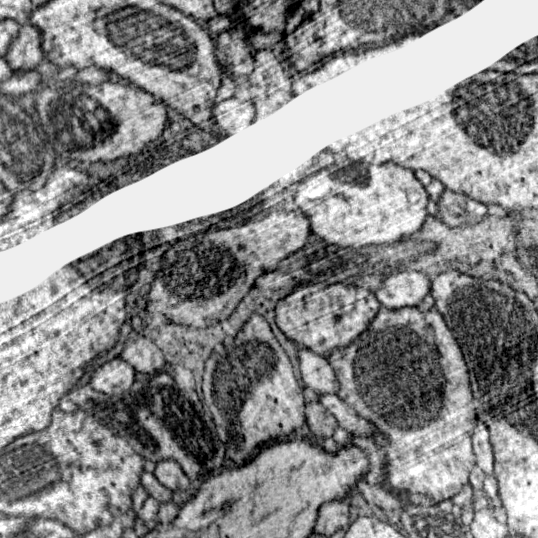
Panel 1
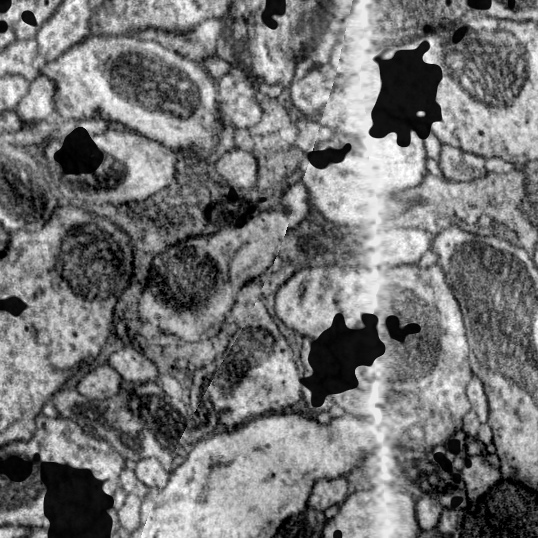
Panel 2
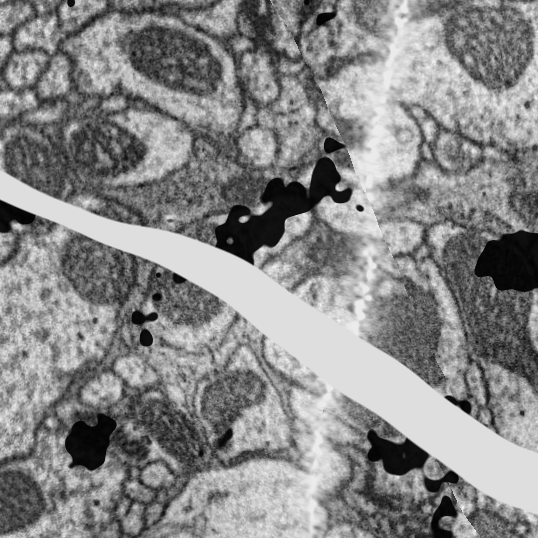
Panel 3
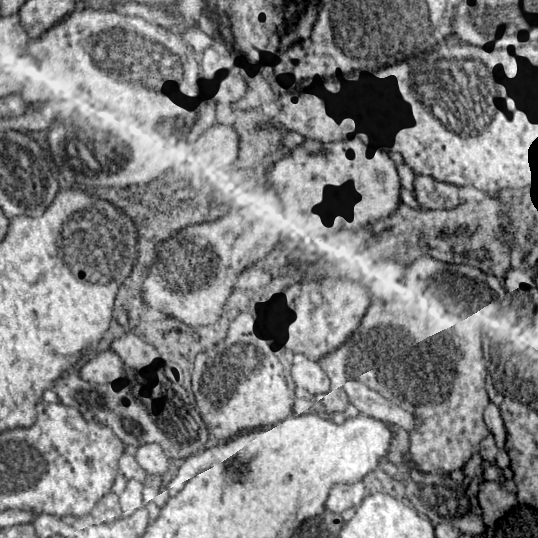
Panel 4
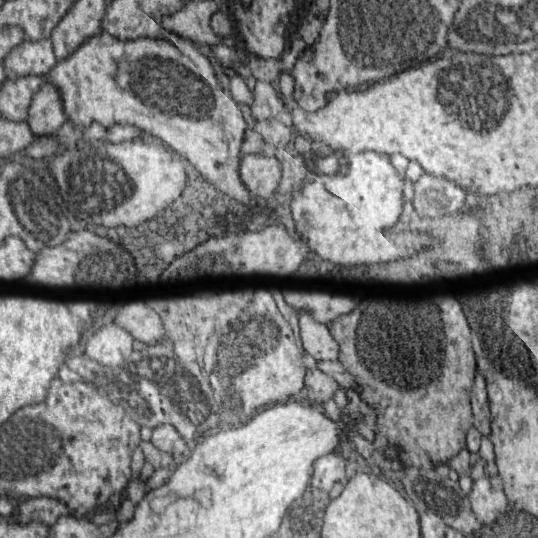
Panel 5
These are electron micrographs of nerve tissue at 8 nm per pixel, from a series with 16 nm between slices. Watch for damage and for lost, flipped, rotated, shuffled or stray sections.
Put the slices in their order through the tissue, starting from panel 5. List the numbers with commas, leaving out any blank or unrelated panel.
5, 1, 3, 2, 4

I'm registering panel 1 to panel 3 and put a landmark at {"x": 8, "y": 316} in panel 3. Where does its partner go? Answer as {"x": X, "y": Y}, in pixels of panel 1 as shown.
{"x": 19, "y": 316}

